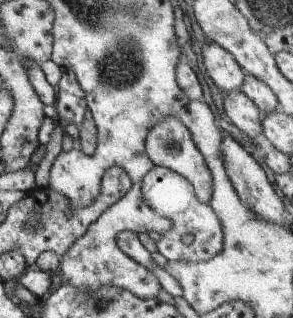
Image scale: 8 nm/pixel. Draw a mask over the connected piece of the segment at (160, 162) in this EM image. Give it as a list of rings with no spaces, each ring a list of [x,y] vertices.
[[[175,116],[165,117],[147,135],[146,153],[155,166],[168,168],[187,179],[201,202],[212,203],[212,174],[205,164],[205,159],[193,142],[189,129]]]

